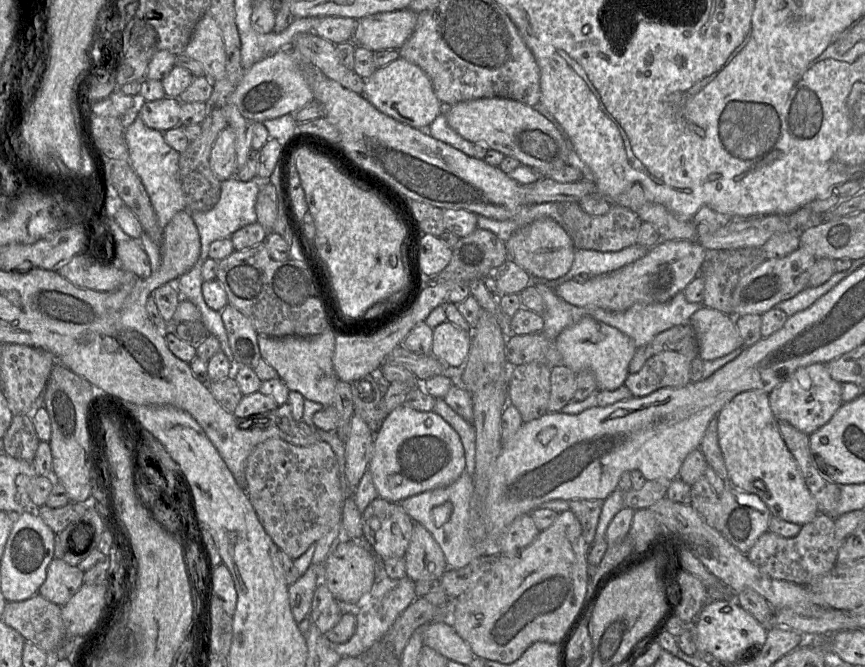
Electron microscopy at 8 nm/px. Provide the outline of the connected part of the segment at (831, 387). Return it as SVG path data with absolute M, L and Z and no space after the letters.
M823 363L798 368L789 379L776 386L768 397L777 421L787 422L807 435L825 425L843 404L841 384L832 379Z

